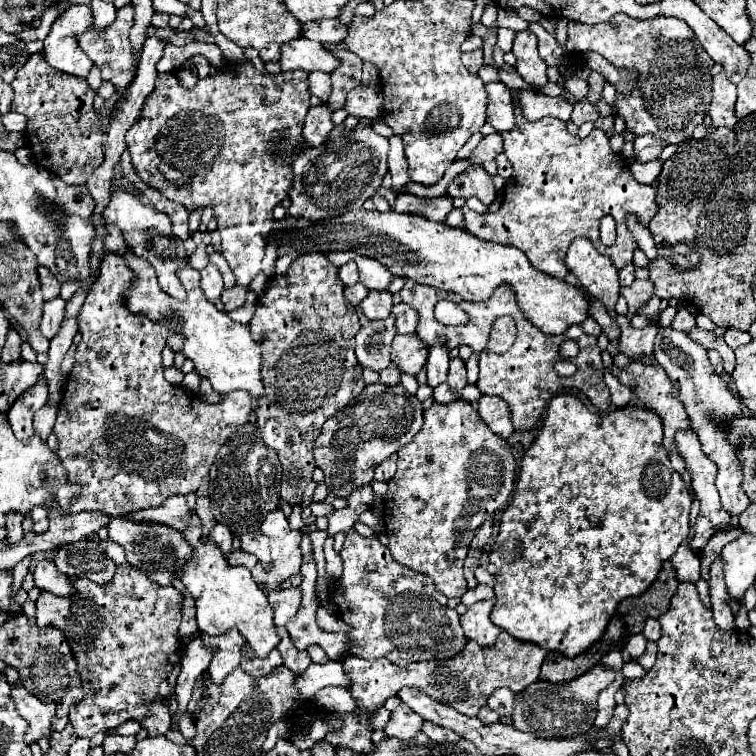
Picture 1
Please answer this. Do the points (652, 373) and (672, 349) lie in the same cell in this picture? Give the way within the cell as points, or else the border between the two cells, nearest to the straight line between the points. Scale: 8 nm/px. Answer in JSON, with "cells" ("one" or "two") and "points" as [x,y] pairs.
{"cells":"two","points":[[653,360],[656,360],[666,370],[666,373],[672,380],[672,385],[675,389],[674,394],[675,396],[677,396],[678,401],[680,402]]}

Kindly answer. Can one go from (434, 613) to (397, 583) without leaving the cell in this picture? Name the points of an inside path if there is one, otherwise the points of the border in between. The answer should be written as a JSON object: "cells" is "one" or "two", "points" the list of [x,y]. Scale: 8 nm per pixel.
{"cells":"one","points":[[419,592]]}

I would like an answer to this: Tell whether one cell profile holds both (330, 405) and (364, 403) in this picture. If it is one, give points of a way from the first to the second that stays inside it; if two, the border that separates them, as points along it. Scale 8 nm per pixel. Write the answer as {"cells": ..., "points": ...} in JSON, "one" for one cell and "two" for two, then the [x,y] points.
{"cells":"two","points":[[314,457],[314,445],[322,432],[324,423],[330,417],[337,415],[338,411],[341,411],[348,403],[351,403],[358,397],[365,384]]}

